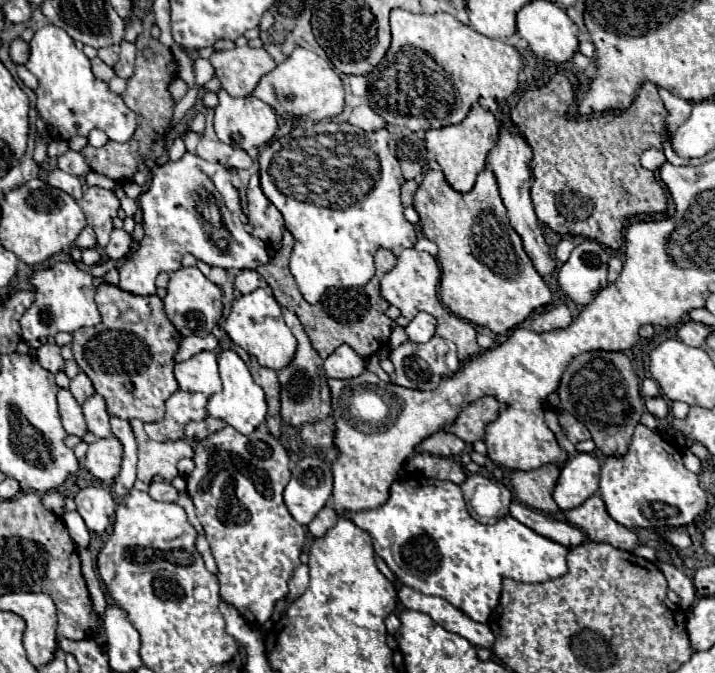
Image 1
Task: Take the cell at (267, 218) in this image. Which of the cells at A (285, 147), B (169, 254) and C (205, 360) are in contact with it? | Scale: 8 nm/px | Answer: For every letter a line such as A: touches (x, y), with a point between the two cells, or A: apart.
A: touches (271, 201)
B: touches (256, 237)
C: apart

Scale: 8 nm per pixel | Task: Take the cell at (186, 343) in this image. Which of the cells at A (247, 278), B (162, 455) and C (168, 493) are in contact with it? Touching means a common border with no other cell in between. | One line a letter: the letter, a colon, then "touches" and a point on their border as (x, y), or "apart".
A: apart
B: apart
C: apart

